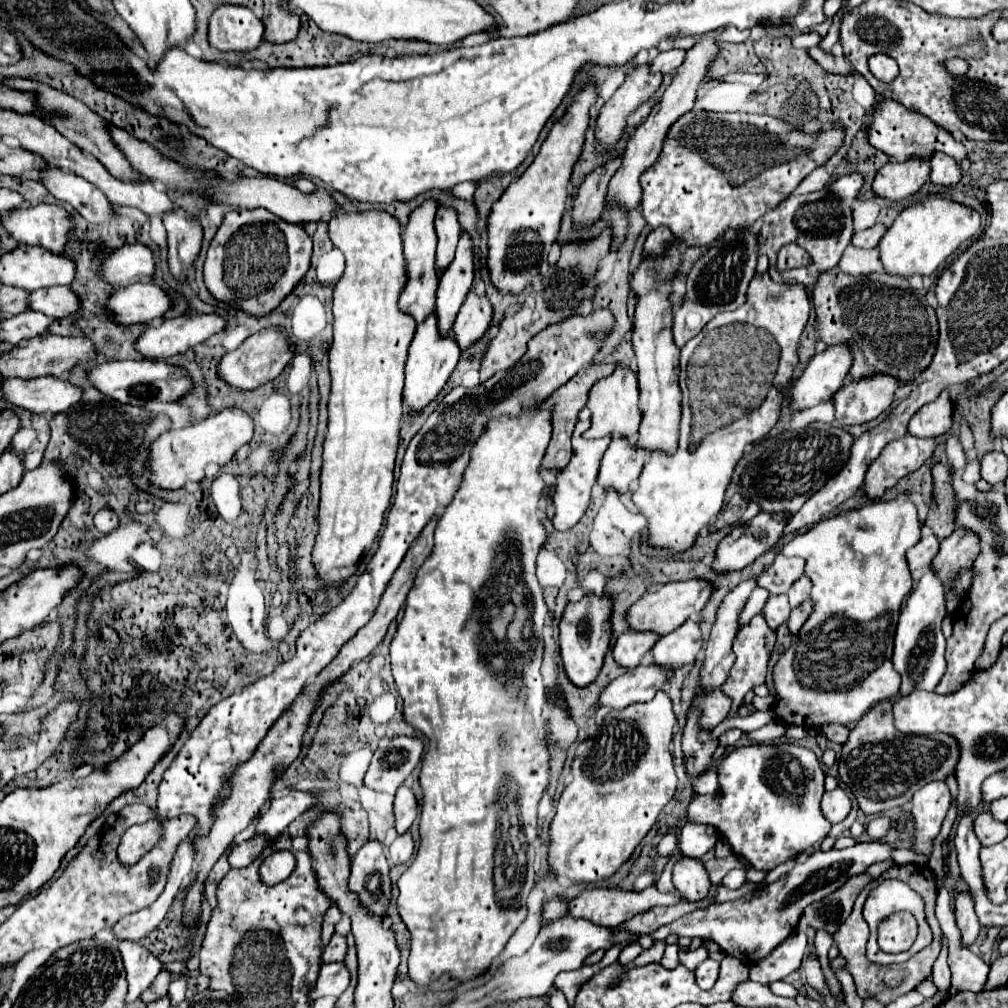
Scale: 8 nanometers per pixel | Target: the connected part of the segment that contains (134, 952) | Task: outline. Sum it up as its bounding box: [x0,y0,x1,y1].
[118,940,162,1002]

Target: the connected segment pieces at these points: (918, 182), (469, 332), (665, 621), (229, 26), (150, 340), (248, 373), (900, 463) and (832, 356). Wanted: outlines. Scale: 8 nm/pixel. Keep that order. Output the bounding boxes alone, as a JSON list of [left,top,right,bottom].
[[872,158,930,200],[452,292,492,350],[626,580,712,636],[208,6,264,52],[134,314,224,360],[216,328,292,390],[862,434,936,500],[790,346,852,412]]

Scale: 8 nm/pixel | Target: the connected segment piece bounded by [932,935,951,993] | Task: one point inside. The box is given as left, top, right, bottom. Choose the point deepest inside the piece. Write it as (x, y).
(941, 976)

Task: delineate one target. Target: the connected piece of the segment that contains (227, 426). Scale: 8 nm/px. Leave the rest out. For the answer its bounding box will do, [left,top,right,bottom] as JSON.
[144,408,254,490]

